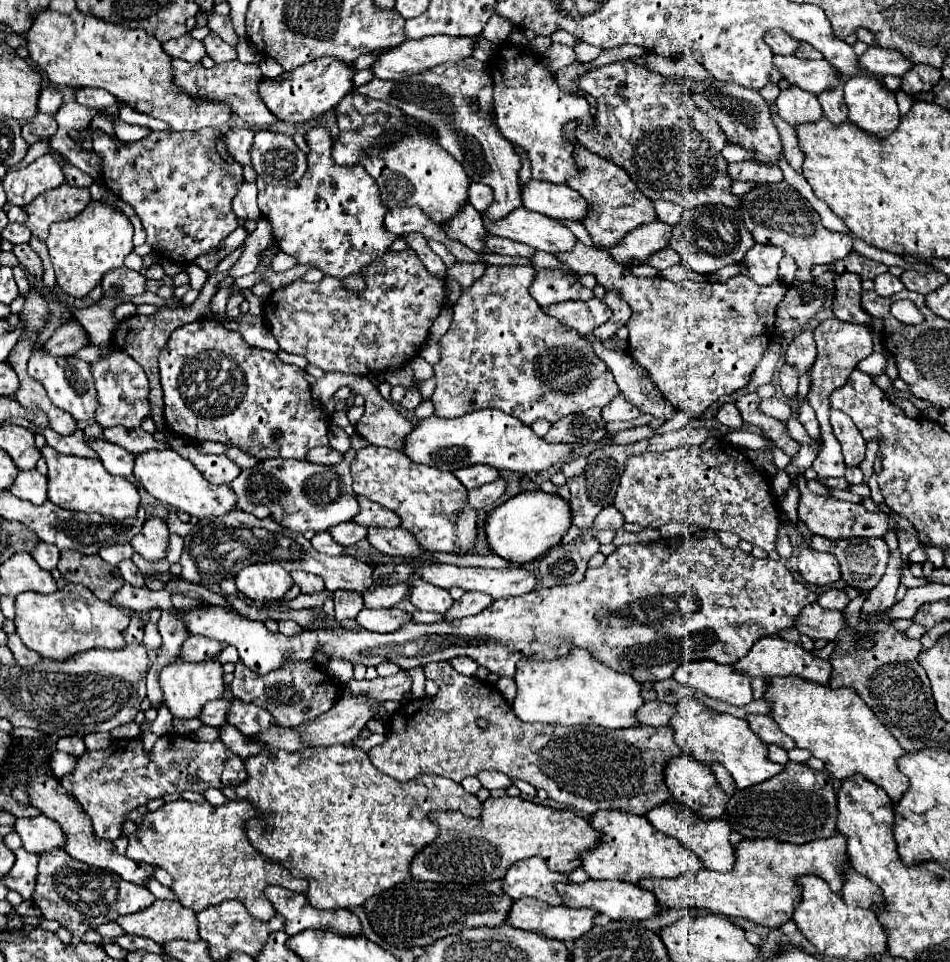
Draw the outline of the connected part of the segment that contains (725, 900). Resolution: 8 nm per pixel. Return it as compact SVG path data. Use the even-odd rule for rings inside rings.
M840 834L800 845L744 838L734 846L734 868L726 874L698 870L676 878L644 878L638 886L654 892L658 904L666 908L704 908L714 914L738 916L768 928L780 928L792 918L800 902L802 888L796 884L798 876L814 874L824 878L832 892L842 890L842 866L848 864L844 840Z

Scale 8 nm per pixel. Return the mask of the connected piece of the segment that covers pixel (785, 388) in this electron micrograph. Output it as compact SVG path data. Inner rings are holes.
M782 366L780 368L780 388L784 392L784 396L788 400L792 400L796 396L796 388L798 388L798 370L794 366Z

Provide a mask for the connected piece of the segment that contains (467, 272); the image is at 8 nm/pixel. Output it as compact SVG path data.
M456 262L446 270L448 280L456 280L462 288L472 286L486 270L484 262Z

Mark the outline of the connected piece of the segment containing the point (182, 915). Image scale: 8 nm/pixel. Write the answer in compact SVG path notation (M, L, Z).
M156 900L138 914L128 914L116 920L130 936L144 936L158 944L170 940L200 940L198 920L192 910L186 910L178 900Z

